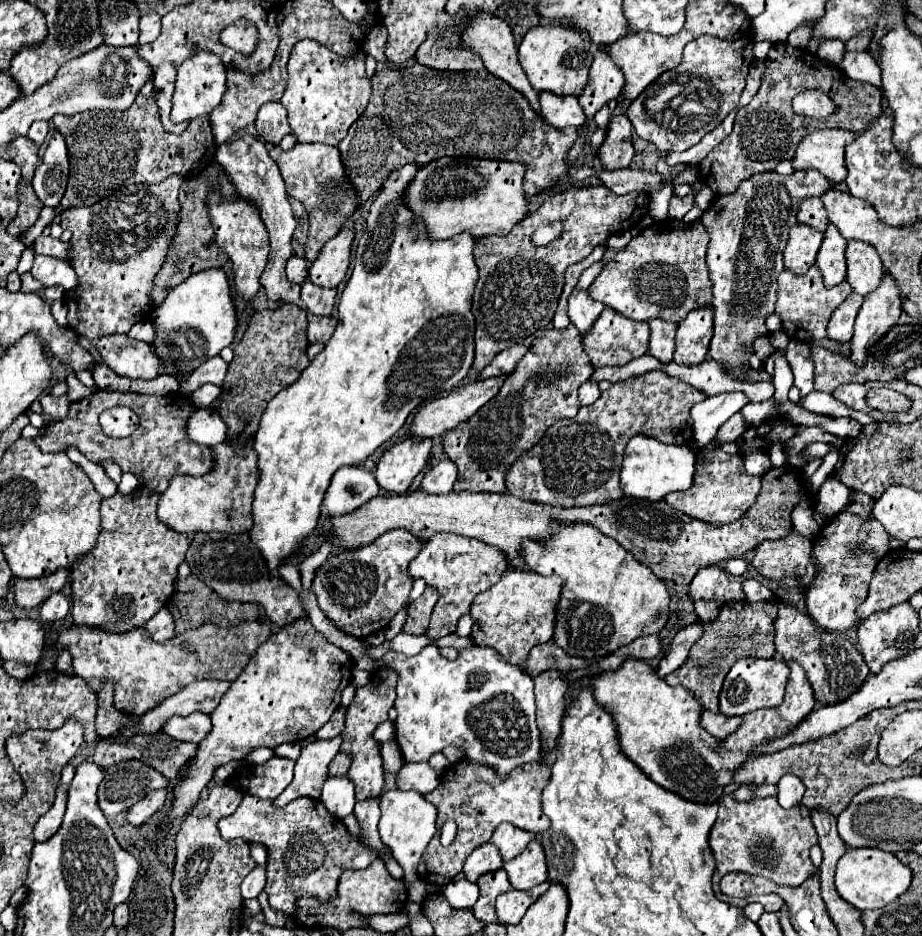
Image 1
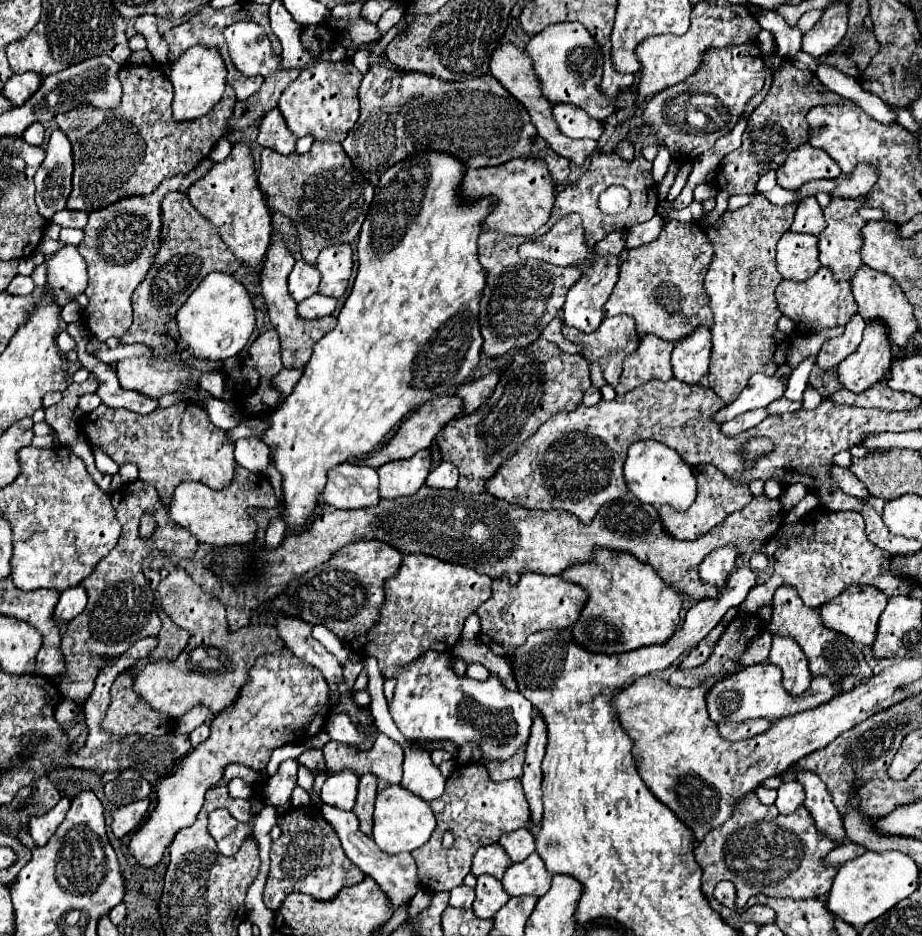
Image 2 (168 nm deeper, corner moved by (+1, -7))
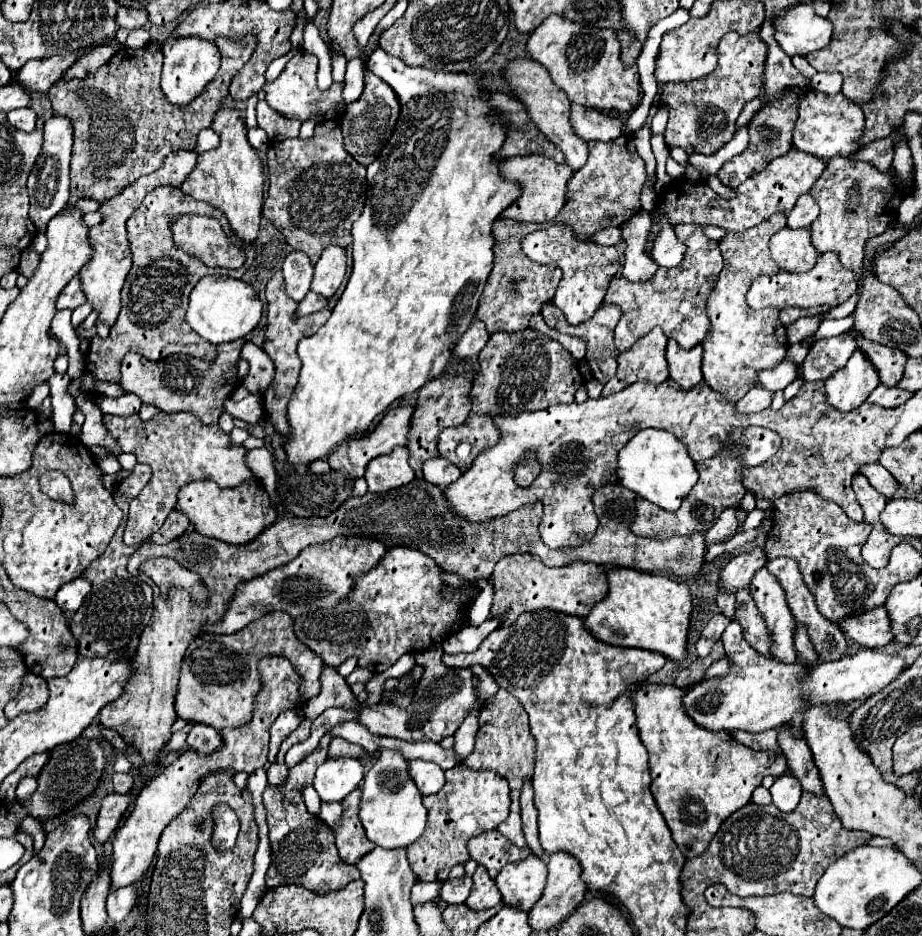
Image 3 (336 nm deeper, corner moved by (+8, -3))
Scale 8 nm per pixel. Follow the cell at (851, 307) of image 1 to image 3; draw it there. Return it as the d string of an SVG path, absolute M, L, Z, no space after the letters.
M846 333L816 341L810 347L810 353L802 365L804 381L826 381L846 365L848 357L854 351L856 351L856 341L852 339L852 335Z

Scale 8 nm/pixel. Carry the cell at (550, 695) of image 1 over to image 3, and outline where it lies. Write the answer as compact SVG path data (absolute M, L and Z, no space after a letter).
M526 783L522 787L522 795L520 795L520 807L522 807L522 823L524 823L524 835L526 835L526 845L530 847L530 851L536 857L544 855L544 849L538 841L538 811L534 807L532 801L532 785Z

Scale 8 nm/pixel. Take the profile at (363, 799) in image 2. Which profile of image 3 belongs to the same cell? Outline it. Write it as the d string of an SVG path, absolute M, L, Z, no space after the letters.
M360 789L352 791L344 801L342 801L342 819L340 825L334 827L334 837L336 837L336 847L338 855L344 863L356 865L360 857L364 857L368 851L372 851L376 845L368 843L364 829L360 827L358 819L358 805L360 805Z

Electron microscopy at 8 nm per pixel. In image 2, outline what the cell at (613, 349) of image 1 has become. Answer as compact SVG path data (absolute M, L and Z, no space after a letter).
M615 315L615 317L605 317L601 327L593 333L583 333L579 329L573 329L573 327L567 327L565 329L565 337L577 345L583 347L581 355L589 361L589 363L597 363L603 371L603 377L609 385L617 385L619 383L619 375L621 375L621 363L627 355L635 353L639 349L639 343L641 343L641 337L635 329L635 321L629 317L629 315Z

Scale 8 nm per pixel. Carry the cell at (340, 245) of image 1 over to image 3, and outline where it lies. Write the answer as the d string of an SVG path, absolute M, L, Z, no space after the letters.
M330 245L328 249L324 249L320 261L314 267L316 273L312 281L312 291L330 299L338 291L346 275L346 249Z

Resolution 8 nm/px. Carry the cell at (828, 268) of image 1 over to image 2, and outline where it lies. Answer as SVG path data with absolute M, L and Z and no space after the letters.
M865 197L861 199L831 199L831 205L825 209L825 221L827 227L819 235L819 263L827 269L831 269L835 281L849 281L857 267L861 267L859 259L859 227L865 223L861 217L857 217L857 209L865 205Z

